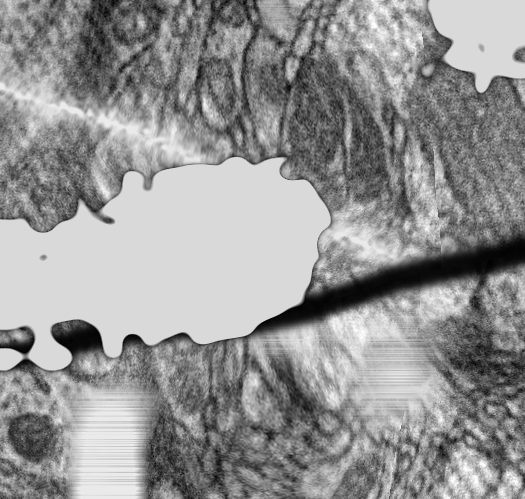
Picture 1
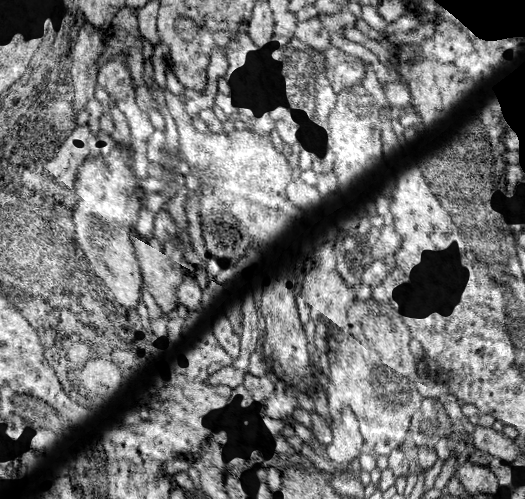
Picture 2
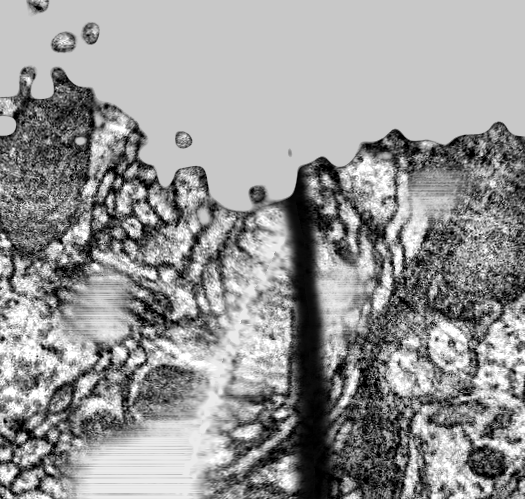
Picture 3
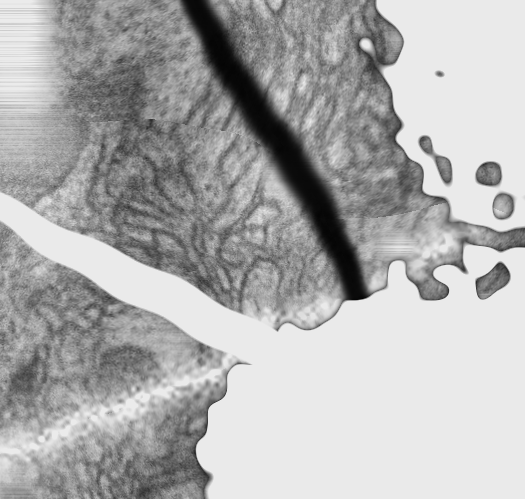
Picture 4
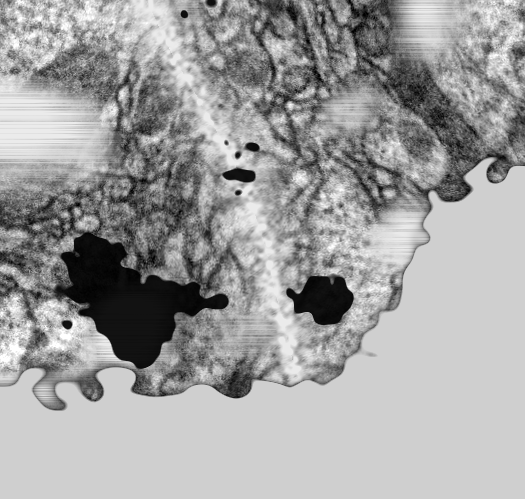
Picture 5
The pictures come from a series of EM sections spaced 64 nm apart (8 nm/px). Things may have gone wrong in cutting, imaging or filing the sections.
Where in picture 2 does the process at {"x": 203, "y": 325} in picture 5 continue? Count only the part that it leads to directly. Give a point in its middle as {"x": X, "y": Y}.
{"x": 285, "y": 347}

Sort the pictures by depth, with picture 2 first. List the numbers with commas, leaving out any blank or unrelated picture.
2, 4, 3, 1, 5

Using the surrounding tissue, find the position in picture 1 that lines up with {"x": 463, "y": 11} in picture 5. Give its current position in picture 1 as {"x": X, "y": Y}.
{"x": 36, "y": 0}

